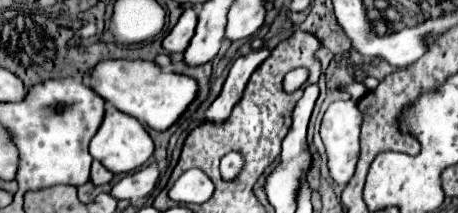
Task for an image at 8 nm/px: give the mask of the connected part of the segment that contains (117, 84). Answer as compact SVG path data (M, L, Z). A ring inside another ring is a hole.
M102 60L88 70L88 86L104 100L140 120L154 130L168 130L196 98L198 84L194 78L162 72L146 60Z

